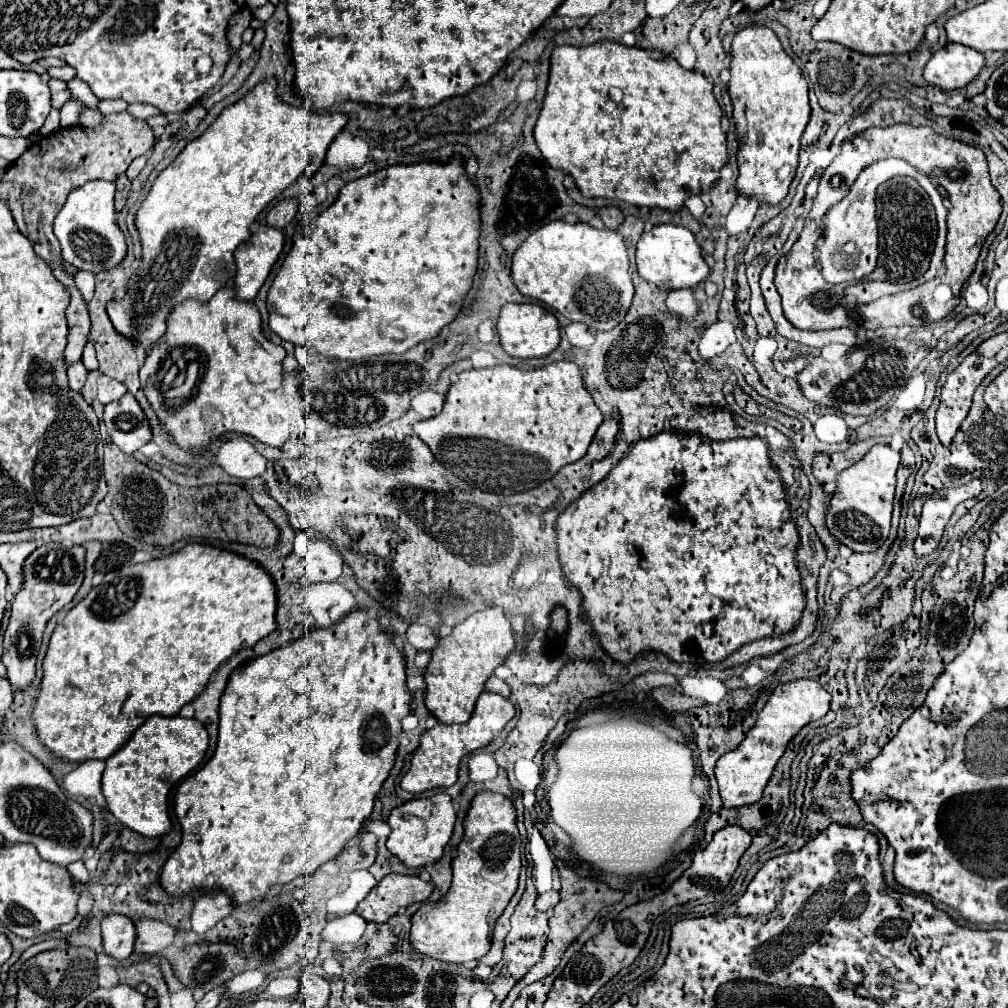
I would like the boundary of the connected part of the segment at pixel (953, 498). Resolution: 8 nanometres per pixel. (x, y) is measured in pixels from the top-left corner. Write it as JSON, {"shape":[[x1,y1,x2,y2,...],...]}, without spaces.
{"shape":[[973,479,969,485,957,487,957,489,943,489,933,494,931,499,925,501,921,523,919,523,919,535,913,543,915,555,919,559,931,555,941,541,943,529,953,513,953,509,968,499,977,497,983,490,983,481]]}

